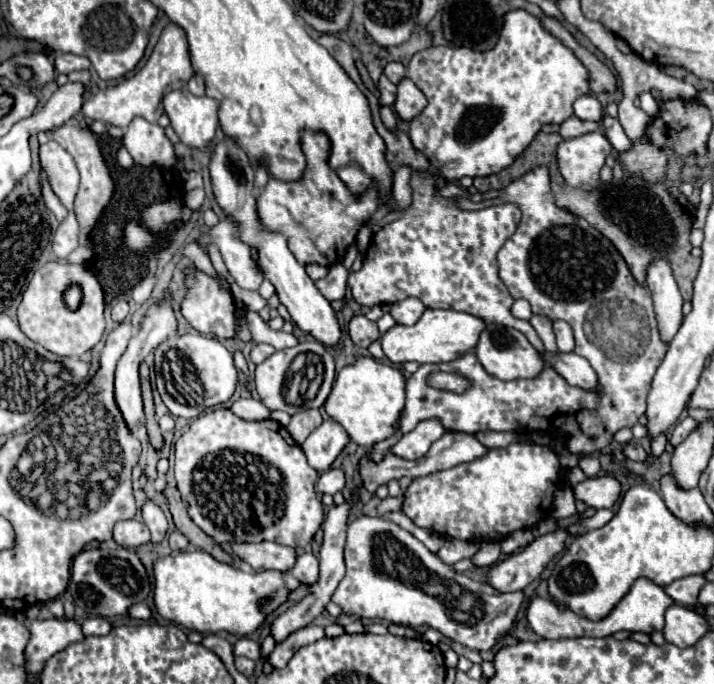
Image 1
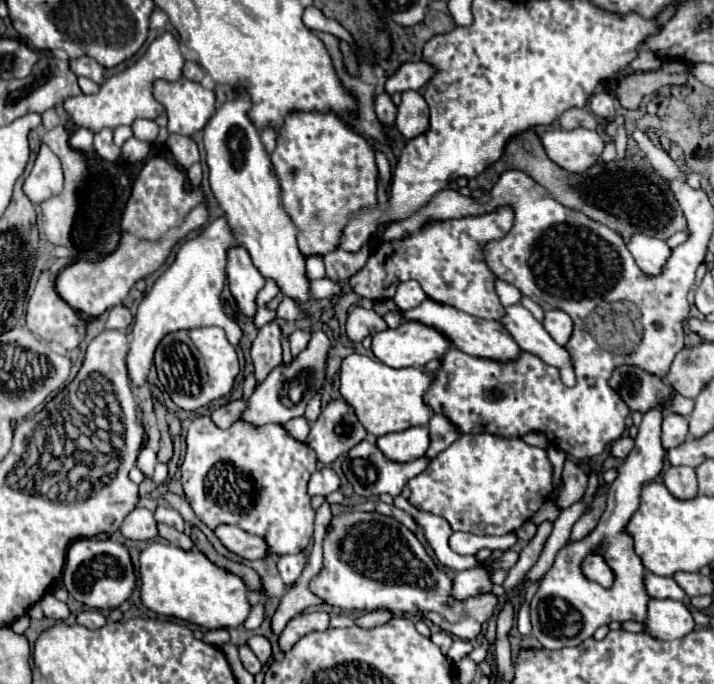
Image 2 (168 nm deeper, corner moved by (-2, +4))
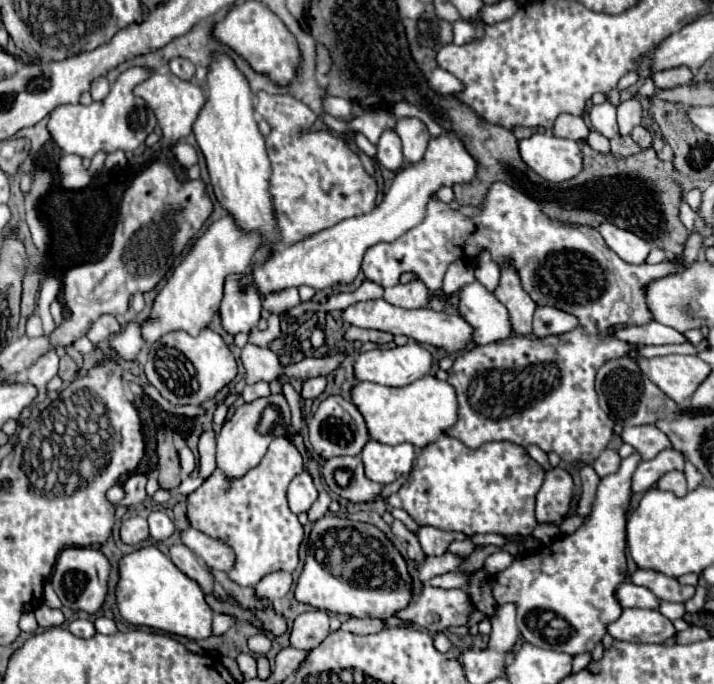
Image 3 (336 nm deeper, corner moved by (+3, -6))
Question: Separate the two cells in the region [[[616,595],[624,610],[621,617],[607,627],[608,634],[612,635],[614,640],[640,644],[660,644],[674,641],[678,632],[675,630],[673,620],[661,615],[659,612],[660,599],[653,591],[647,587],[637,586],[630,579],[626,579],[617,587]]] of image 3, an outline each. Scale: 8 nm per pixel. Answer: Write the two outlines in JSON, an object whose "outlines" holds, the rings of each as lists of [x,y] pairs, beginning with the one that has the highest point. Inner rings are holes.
{"outlines":[[[[630,579],[617,587],[617,599],[624,609],[643,608],[659,610],[660,599],[647,587],[637,586]]],[[[628,608],[607,627],[614,640],[628,643],[660,644],[674,641],[677,630],[673,620],[659,610]]]]}

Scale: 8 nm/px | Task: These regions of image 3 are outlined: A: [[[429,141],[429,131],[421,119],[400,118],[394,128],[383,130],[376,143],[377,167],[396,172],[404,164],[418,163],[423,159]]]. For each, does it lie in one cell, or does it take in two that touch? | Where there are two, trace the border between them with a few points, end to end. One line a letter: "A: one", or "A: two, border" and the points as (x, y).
A: two, border (394, 128), (394, 132), (401, 141), (404, 163)

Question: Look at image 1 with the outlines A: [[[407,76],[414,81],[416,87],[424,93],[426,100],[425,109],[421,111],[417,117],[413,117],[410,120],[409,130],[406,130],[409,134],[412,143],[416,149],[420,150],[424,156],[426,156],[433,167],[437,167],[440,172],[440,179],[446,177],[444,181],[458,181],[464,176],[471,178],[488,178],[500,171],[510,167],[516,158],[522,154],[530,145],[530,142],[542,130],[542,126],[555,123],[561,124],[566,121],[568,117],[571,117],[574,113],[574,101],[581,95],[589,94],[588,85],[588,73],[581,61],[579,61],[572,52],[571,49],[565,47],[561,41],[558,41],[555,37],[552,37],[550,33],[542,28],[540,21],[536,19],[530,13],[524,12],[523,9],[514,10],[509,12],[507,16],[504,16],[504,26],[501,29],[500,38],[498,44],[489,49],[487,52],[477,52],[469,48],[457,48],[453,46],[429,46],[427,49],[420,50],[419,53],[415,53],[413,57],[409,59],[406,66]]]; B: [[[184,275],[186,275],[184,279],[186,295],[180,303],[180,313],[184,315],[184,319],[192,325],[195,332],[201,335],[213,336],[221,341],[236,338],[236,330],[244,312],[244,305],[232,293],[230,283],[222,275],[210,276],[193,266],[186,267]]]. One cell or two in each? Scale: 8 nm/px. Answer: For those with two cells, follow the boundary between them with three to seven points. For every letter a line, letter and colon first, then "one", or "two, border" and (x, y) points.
A: one
B: one

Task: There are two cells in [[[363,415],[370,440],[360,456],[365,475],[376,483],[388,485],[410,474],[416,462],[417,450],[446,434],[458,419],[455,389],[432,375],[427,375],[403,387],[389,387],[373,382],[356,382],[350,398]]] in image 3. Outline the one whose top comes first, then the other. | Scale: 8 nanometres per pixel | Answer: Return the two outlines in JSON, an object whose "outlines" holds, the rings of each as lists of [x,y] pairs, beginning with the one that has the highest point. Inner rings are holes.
{"outlines":[[[[427,375],[403,387],[389,387],[373,382],[356,382],[350,398],[363,415],[370,439],[384,445],[411,443],[417,450],[446,434],[458,419],[455,389],[432,375]]],[[[370,439],[360,456],[365,475],[376,483],[388,485],[399,477],[410,474],[416,462],[417,449],[411,443],[384,445]]]]}

